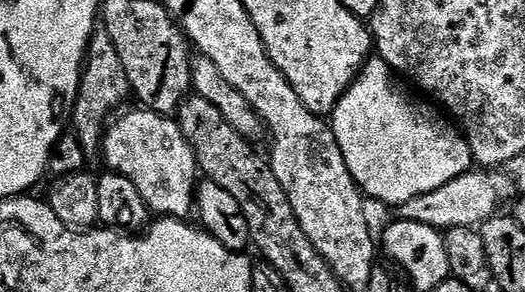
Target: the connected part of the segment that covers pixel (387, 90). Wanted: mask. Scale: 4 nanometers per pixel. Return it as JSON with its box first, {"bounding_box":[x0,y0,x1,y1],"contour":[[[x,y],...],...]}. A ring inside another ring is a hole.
{"bounding_box":[329,56,473,207],"contour":[[[372,56],[355,76],[355,82],[345,91],[335,112],[329,117],[331,130],[335,132],[341,155],[345,155],[345,163],[353,179],[370,200],[372,197],[392,207],[401,206],[417,195],[425,195],[457,179],[473,165],[471,149],[462,132],[446,116],[439,117],[438,108],[435,110],[427,105],[418,105],[409,94],[403,93],[402,87],[395,80],[396,74],[383,62],[383,58]]]}

